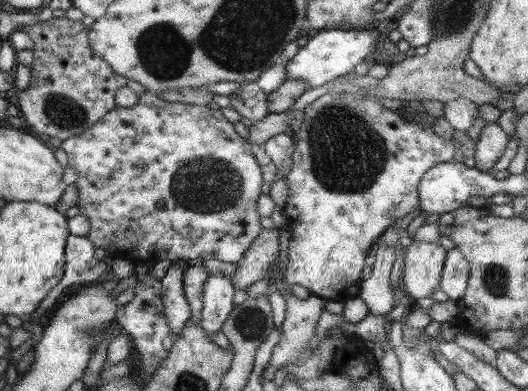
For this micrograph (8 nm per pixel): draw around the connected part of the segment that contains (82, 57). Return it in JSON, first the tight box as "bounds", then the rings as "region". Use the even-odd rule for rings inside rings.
{"bounds":[18,16,128,140],"region":[[[66,16],[52,17],[24,29],[31,37],[34,60],[31,75],[34,80],[25,90],[18,91],[20,110],[34,131],[66,140],[94,126],[107,112],[116,108],[118,89],[127,86],[128,78],[116,74],[91,47],[89,27],[82,21]]]}

